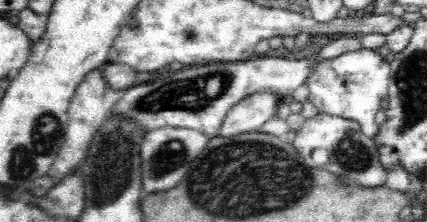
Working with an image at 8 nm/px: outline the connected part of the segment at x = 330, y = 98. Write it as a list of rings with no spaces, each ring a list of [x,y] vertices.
[[[360,48],[356,52],[346,52],[333,60],[323,61],[311,72],[307,80],[308,100],[319,113],[346,117],[360,123],[364,136],[372,139],[379,131],[376,113],[381,109],[382,101],[387,99],[390,76],[390,64],[383,60],[378,51]]]

